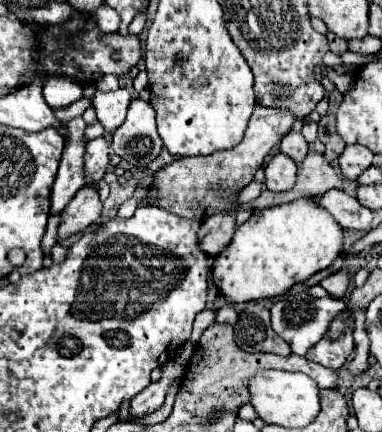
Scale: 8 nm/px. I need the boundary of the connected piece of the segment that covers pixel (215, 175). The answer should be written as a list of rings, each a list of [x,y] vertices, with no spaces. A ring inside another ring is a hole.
[[[257,105],[249,119],[245,137],[239,145],[227,151],[217,151],[209,157],[183,157],[165,165],[155,175],[155,181],[153,181],[155,191],[149,197],[159,197],[155,205],[165,207],[167,211],[175,211],[177,215],[195,217],[201,221],[207,215],[213,215],[213,211],[231,209],[233,203],[229,197],[239,193],[245,185],[253,181],[255,171],[263,165],[271,149],[279,145],[281,139],[291,131],[295,121],[297,117],[287,109],[273,109],[273,107]]]

